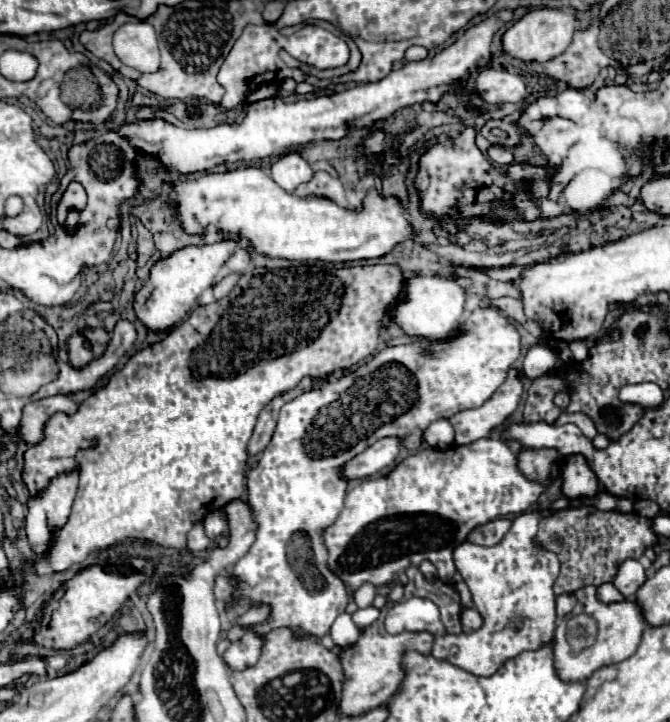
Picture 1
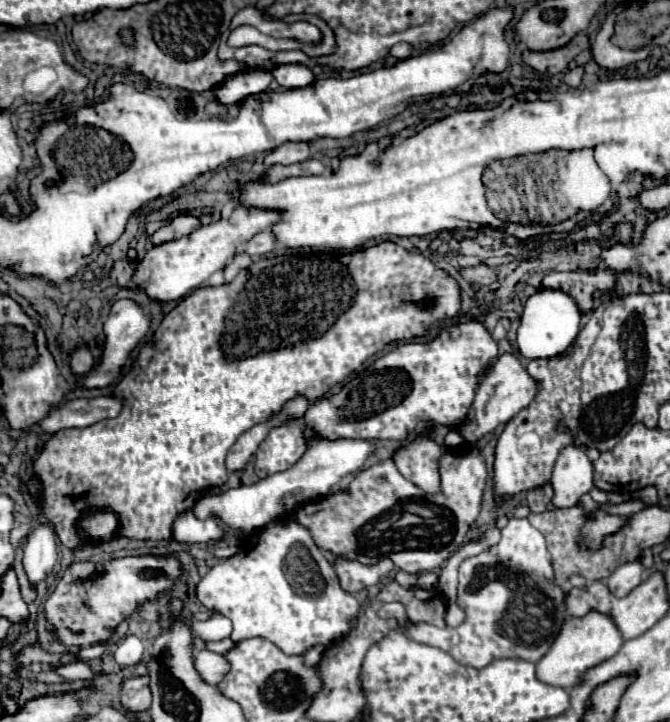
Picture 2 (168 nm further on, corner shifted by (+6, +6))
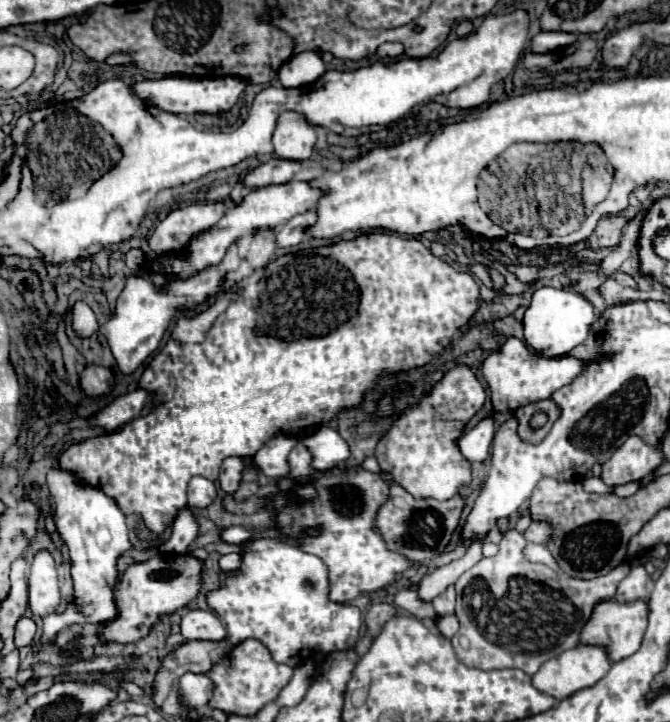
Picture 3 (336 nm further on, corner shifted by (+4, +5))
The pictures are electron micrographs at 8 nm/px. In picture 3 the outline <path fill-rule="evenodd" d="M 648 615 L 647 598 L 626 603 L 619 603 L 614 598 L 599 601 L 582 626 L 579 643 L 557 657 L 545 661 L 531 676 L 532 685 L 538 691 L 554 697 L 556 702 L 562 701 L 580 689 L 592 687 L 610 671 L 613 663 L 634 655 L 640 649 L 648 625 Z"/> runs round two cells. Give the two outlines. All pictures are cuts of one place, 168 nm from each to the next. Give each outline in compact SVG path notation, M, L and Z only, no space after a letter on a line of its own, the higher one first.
M606 598L594 605L592 614L587 618L579 634L579 642L584 644L604 645L608 650L610 662L616 663L626 657L634 655L642 645L644 634L648 625L648 600L619 603L614 598Z
M579 642L571 649L566 649L554 657L545 661L542 666L531 676L532 685L547 693L556 699L556 702L562 701L569 695L585 689L585 687L592 687L610 671L613 663L610 662L608 650L604 645L584 644Z

